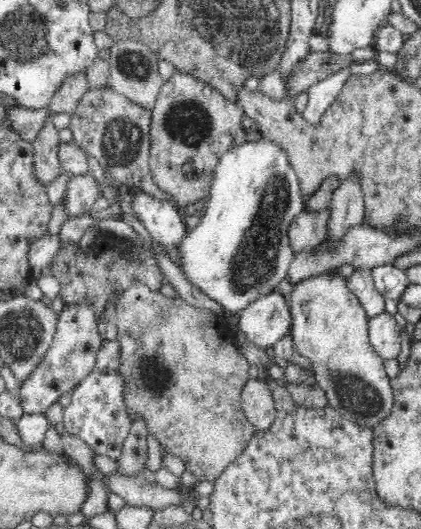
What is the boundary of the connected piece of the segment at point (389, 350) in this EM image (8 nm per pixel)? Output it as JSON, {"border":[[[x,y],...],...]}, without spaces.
{"border":[[[383,311],[376,317],[368,319],[367,335],[374,350],[385,359],[396,359],[400,353],[399,325],[393,315]]]}

